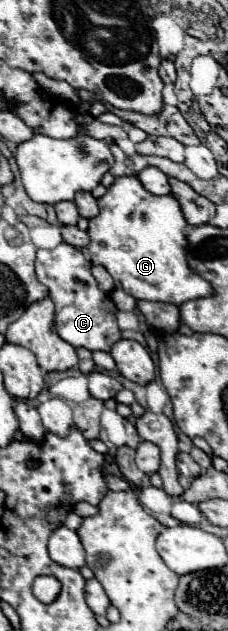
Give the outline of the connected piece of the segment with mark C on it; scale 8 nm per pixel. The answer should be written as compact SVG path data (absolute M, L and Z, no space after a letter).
M59 244L53 250L39 250L37 260L35 260L35 272L37 272L37 280L49 288L49 296L55 302L55 328L57 328L57 334L65 342L69 342L75 348L87 348L91 352L95 352L95 350L109 352L111 346L117 340L121 340L121 330L119 330L117 318L115 318L117 308L115 308L111 296L107 296L105 292L99 290L95 278L91 274L91 264L79 248L73 248L69 244Z

